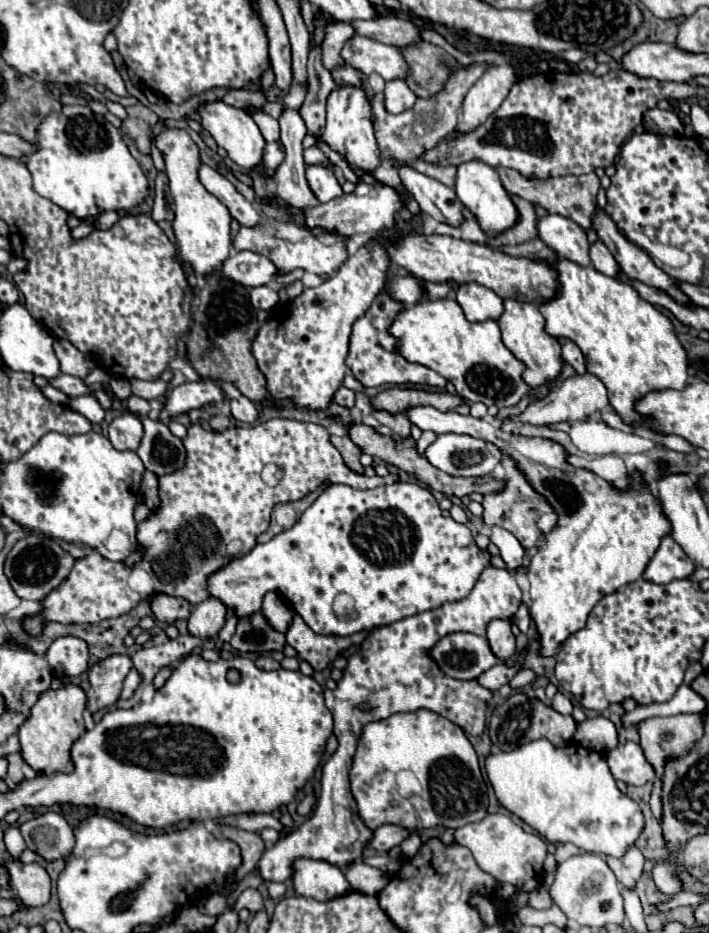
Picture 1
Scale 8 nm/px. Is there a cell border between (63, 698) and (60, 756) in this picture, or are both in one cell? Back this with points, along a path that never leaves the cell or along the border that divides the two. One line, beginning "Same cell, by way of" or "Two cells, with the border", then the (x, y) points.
Same cell, by way of (59, 727)

